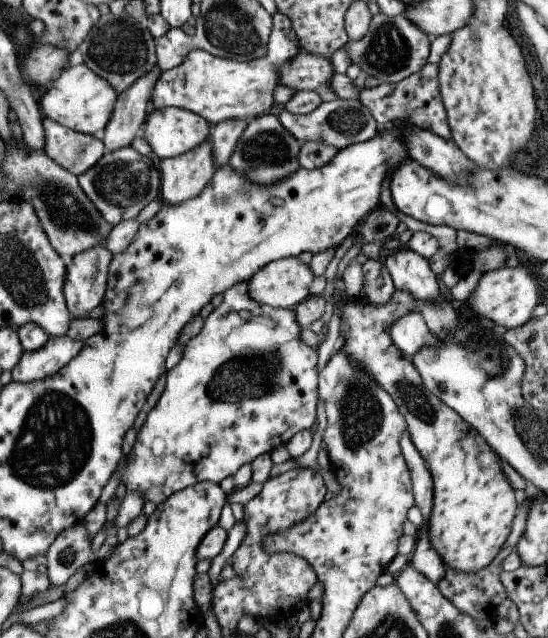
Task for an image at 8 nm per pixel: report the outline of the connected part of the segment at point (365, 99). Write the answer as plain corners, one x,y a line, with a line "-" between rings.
426,62
420,71
399,82
393,84
380,82
376,87
360,88
356,99
369,109
378,129
386,130
391,127
394,120
406,119
412,126
431,131
434,135
448,140
451,133
439,94
437,71
437,64

